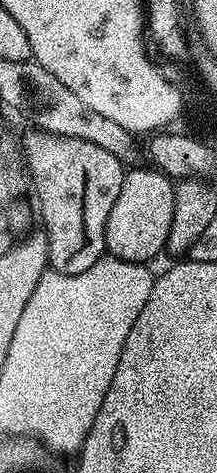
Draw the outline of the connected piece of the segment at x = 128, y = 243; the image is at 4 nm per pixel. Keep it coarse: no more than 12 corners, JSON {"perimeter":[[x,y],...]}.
{"perimeter":[[150,165],[124,174],[106,254],[150,264],[173,225],[175,183]]}

